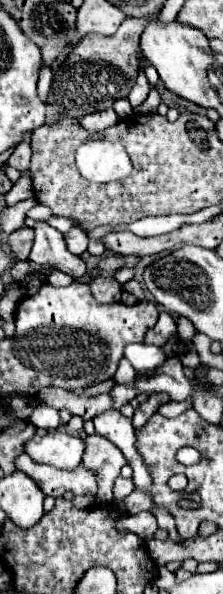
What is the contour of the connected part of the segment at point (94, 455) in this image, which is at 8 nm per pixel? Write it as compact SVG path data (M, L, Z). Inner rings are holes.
M91 435L83 439L85 453L83 453L83 465L91 469L97 475L99 491L97 501L99 503L111 503L111 489L113 481L119 477L119 471L123 465L127 465L125 455L115 447L109 439L101 435Z

